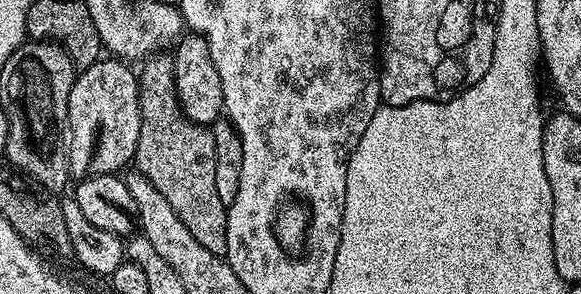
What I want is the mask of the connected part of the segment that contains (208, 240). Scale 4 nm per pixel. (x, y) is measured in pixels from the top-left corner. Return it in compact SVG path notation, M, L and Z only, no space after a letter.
M169 53L150 55L137 71L140 100L140 140L136 144L133 165L176 208L180 220L208 248L208 252L225 255L228 248L227 207L216 193L216 140L213 129L188 120L174 83L174 60Z

